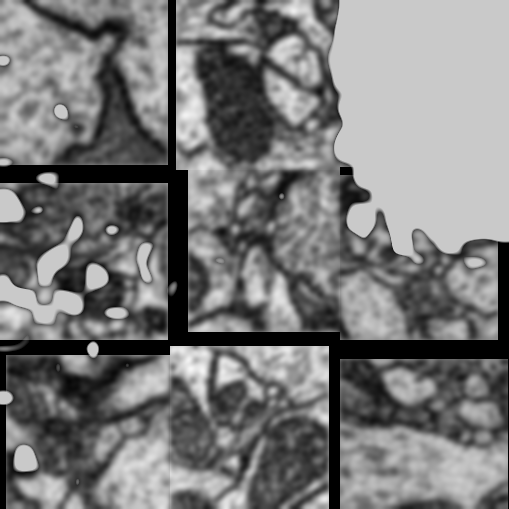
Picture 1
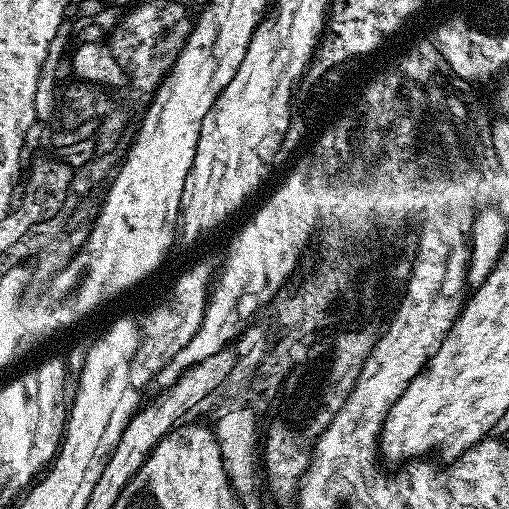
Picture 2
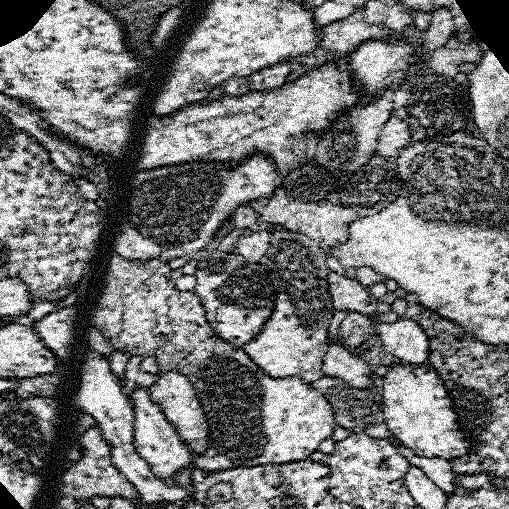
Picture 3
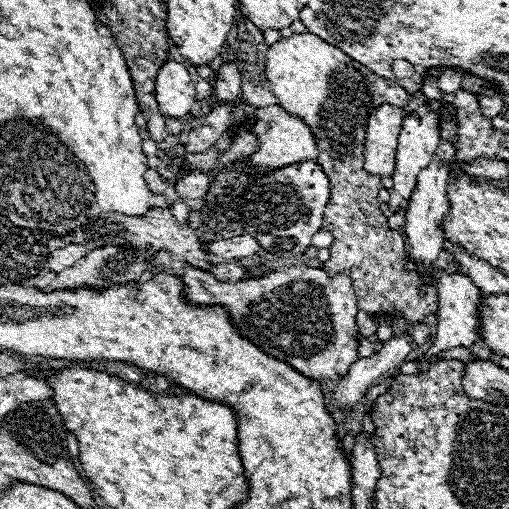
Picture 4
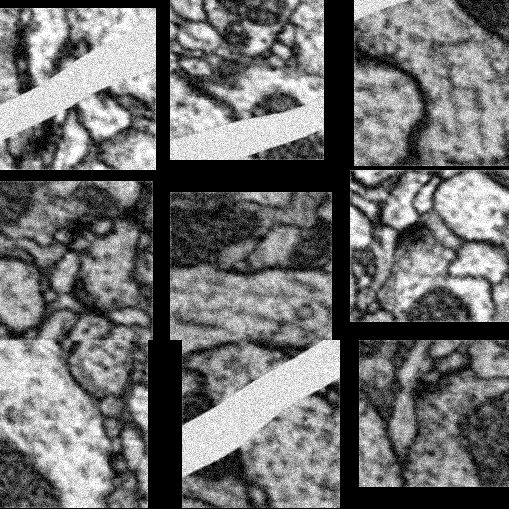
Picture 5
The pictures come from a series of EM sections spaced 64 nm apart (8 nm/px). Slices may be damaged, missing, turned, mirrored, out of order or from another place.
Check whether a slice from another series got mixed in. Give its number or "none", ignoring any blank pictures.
2

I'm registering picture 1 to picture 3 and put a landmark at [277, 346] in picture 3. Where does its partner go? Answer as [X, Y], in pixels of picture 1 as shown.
[190, 355]

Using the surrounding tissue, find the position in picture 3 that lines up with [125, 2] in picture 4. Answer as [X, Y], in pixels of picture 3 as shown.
[496, 375]

